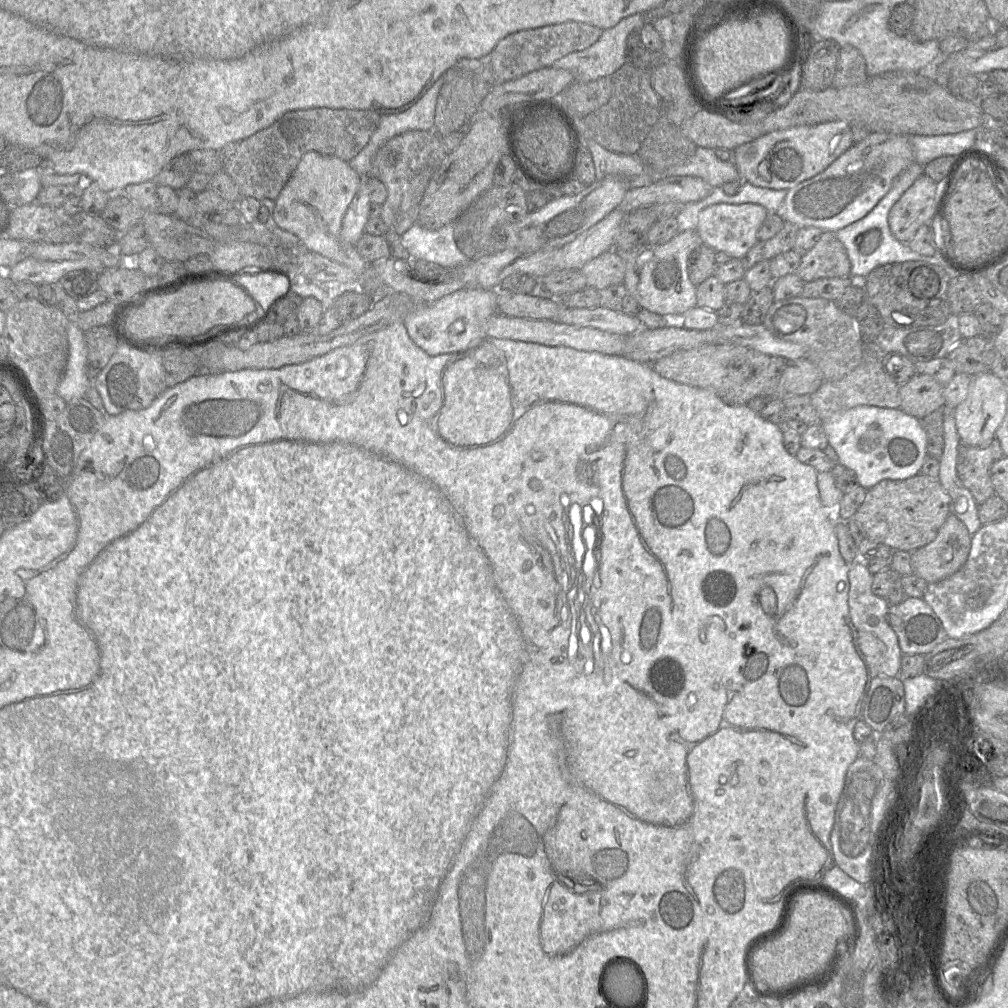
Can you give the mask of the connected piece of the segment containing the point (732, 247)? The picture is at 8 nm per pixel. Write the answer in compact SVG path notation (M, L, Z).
M714 204L699 213L696 232L702 243L715 252L725 252L734 259L741 259L758 242L757 233L767 215L766 208L758 204Z

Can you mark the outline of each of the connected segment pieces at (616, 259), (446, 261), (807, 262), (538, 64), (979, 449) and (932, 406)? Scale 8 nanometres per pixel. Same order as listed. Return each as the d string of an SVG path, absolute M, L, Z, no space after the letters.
M607 251L587 262L579 271L585 276L587 286L597 291L620 285L625 277L623 254Z
M414 224L400 235L402 246L412 259L420 258L431 263L443 265L446 270L456 270L469 263L459 258L455 250L454 224L449 224L435 231L429 231Z
M823 232L814 247L802 256L797 274L804 283L824 278L850 277L849 256L835 233Z
M566 21L538 28L521 30L507 35L498 42L491 52L492 70L497 77L497 84L516 79L530 72L552 66L565 55L581 51L594 44L602 34L596 26Z
M998 439L985 446L962 445L959 448L957 472L965 487L978 504L995 495L991 467L1004 455Z
M916 374L900 385L900 408L921 419L945 405L944 386L927 374Z

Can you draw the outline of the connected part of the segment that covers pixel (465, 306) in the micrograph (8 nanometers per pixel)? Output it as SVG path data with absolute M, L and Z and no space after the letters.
M465 288L432 303L416 306L404 319L412 341L430 356L465 352L486 338L486 324L497 313L500 291Z

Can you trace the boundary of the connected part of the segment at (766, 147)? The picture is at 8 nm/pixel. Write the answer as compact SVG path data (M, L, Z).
M831 121L777 130L733 151L733 163L741 178L754 186L790 190L826 170L854 144L851 127L845 121Z

